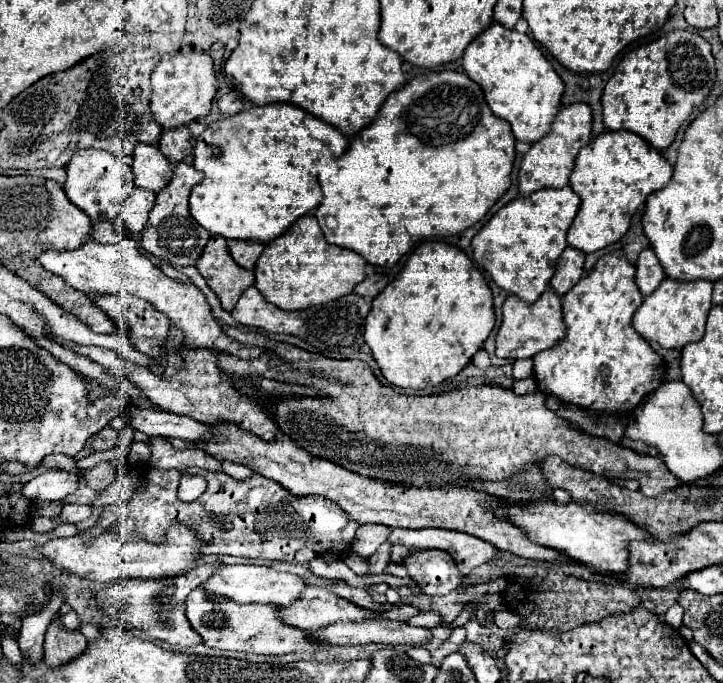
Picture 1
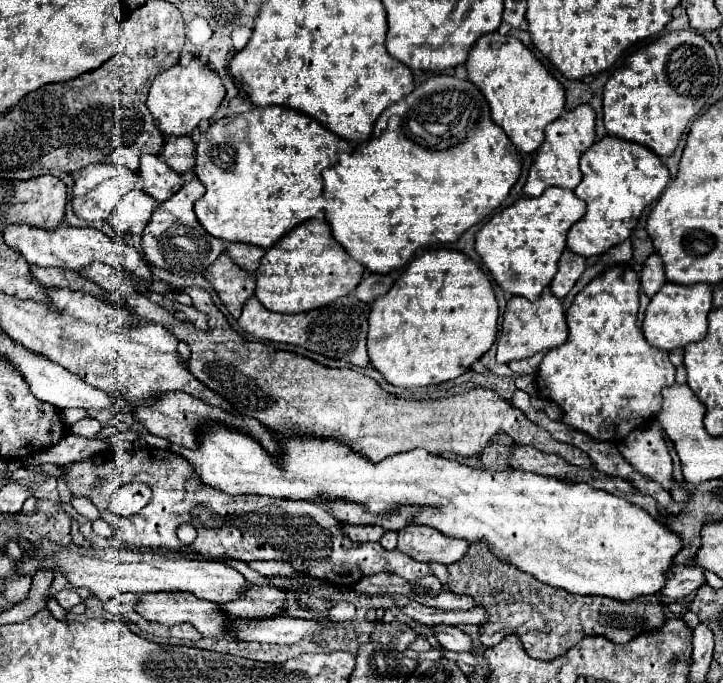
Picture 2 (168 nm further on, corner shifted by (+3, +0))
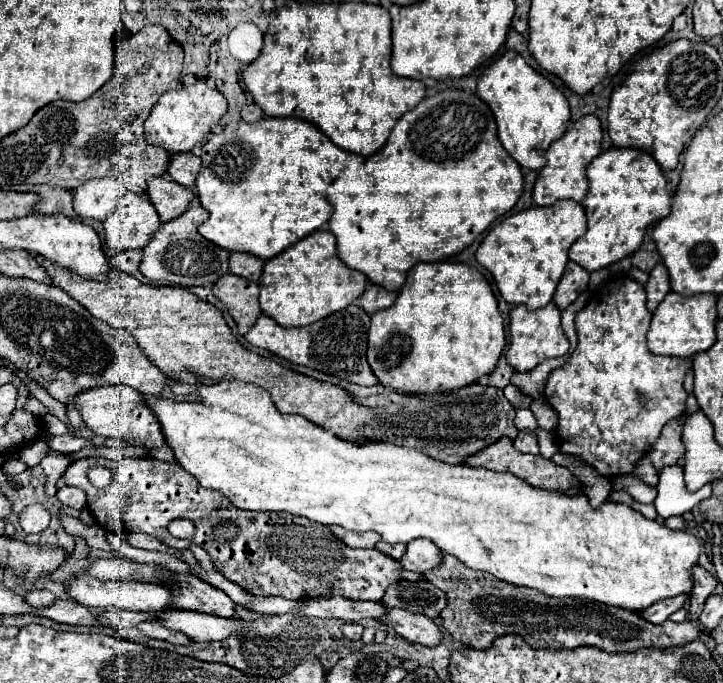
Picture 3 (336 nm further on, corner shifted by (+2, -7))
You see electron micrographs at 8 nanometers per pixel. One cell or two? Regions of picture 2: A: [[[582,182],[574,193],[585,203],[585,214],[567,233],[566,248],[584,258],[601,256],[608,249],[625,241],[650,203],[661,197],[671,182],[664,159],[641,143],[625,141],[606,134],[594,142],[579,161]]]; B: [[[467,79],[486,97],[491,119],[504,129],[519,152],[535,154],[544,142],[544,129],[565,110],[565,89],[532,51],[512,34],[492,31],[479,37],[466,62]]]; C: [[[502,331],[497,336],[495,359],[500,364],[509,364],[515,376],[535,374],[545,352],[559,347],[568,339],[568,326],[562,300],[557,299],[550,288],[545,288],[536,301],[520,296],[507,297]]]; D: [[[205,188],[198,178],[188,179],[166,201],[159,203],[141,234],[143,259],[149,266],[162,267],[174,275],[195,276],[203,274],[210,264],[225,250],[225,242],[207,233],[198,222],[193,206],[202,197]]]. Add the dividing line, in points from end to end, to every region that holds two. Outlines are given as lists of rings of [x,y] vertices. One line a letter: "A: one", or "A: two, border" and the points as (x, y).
A: one
B: one
C: two, border (544, 352), (535, 352), (508, 363)
D: one

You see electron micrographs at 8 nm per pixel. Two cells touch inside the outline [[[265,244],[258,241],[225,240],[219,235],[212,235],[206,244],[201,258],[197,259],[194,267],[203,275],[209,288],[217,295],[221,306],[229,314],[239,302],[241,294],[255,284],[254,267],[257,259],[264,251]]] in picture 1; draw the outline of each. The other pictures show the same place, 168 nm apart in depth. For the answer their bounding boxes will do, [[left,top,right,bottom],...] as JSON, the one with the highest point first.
[[194,235,255,314],[226,240,265,271]]

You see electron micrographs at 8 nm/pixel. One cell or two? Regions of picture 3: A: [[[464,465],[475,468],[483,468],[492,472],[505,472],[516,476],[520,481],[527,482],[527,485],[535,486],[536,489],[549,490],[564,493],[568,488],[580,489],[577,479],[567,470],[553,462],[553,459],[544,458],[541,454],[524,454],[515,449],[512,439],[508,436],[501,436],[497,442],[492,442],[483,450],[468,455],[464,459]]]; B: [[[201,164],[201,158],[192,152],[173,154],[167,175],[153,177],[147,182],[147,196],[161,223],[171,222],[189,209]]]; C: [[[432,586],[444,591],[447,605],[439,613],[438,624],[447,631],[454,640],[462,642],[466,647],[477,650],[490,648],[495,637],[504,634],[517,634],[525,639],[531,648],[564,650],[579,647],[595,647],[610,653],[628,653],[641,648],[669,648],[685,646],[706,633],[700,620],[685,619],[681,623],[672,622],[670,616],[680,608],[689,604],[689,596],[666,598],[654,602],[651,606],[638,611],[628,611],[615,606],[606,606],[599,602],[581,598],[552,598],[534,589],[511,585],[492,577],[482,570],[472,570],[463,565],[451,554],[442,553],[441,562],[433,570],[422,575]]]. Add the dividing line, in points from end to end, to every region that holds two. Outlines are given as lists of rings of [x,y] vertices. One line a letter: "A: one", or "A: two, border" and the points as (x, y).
A: one
B: two, border (166, 175), (179, 184), (194, 190)
C: two, border (638, 611), (641, 617), (656, 624), (669, 619)

